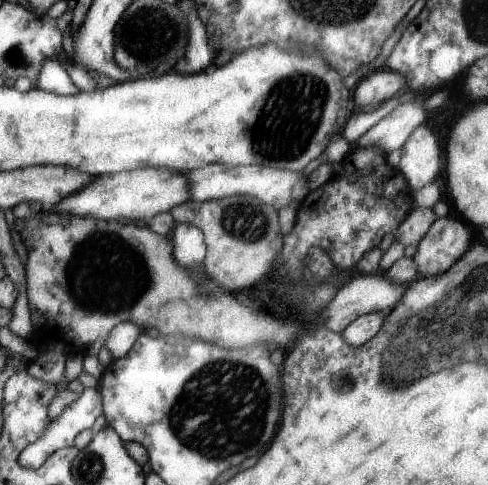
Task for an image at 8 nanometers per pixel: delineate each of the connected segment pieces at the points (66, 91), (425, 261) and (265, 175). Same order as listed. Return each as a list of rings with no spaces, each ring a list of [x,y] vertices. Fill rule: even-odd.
[[[52,58],[46,60],[43,64],[36,88],[59,95],[77,95],[82,92],[74,84],[66,69],[62,67],[58,60]]]
[[[438,217],[417,242],[413,256],[419,277],[440,275],[449,270],[472,245],[472,230],[466,220]]]
[[[210,164],[210,168],[199,168],[186,172],[191,186],[191,200],[205,201],[232,194],[252,195],[264,201],[267,205],[272,205],[275,209],[285,207],[290,201],[297,200],[302,202],[303,198],[309,193],[306,184],[306,170],[291,171],[288,169],[275,169],[260,165],[230,165]]]

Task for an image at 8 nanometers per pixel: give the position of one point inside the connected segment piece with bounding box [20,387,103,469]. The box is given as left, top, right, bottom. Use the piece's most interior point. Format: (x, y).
(80, 414)

